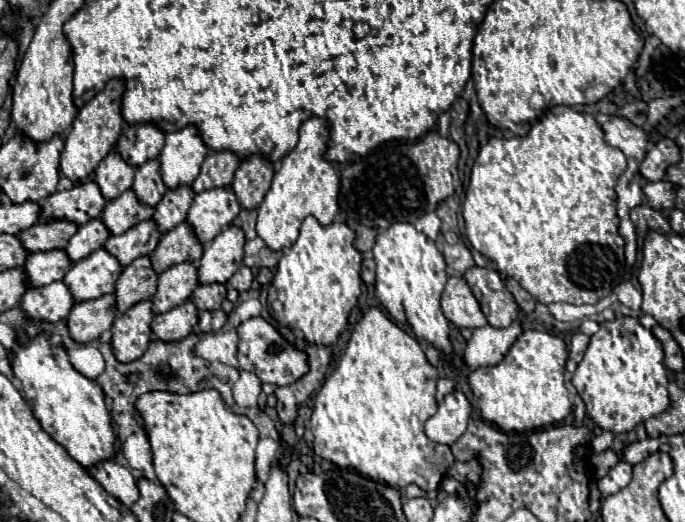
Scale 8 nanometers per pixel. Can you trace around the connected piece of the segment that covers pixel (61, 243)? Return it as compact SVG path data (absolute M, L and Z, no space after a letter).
M51 220L47 224L33 224L31 228L19 232L19 242L29 254L65 248L69 238L77 232L77 224L67 220Z

